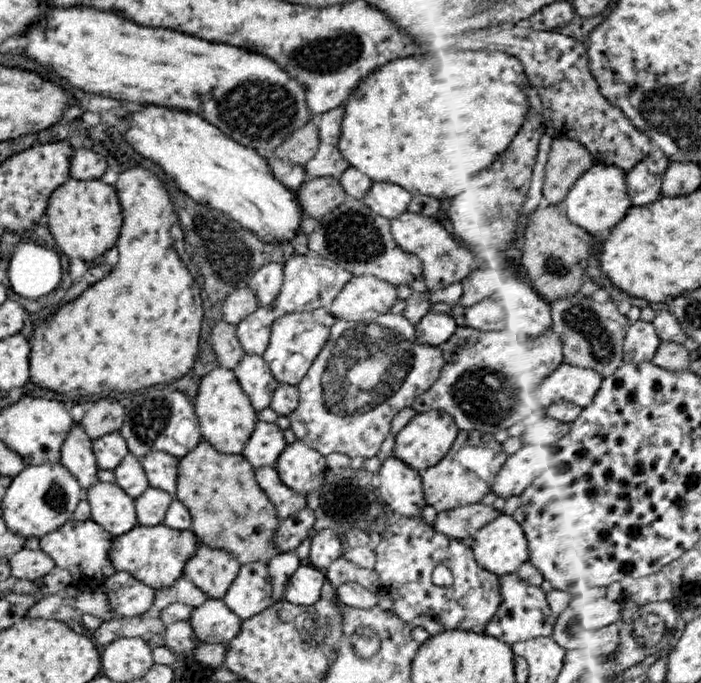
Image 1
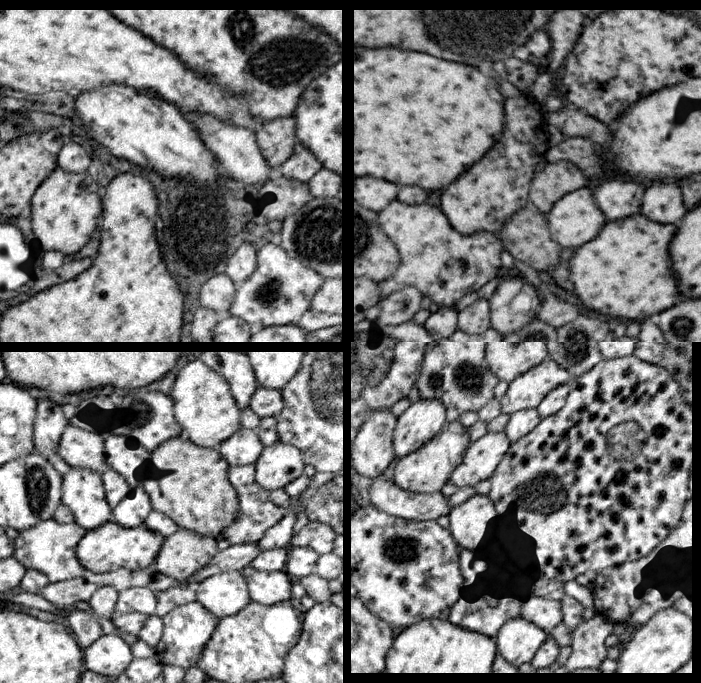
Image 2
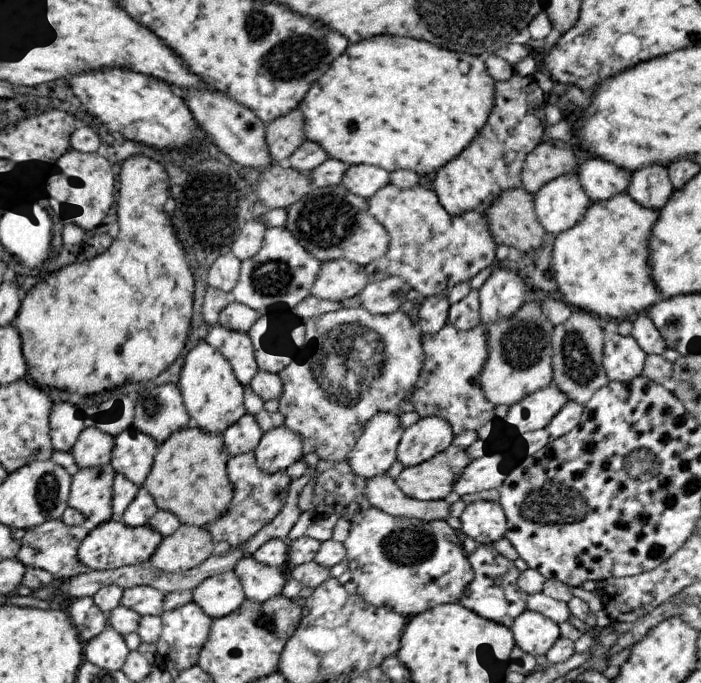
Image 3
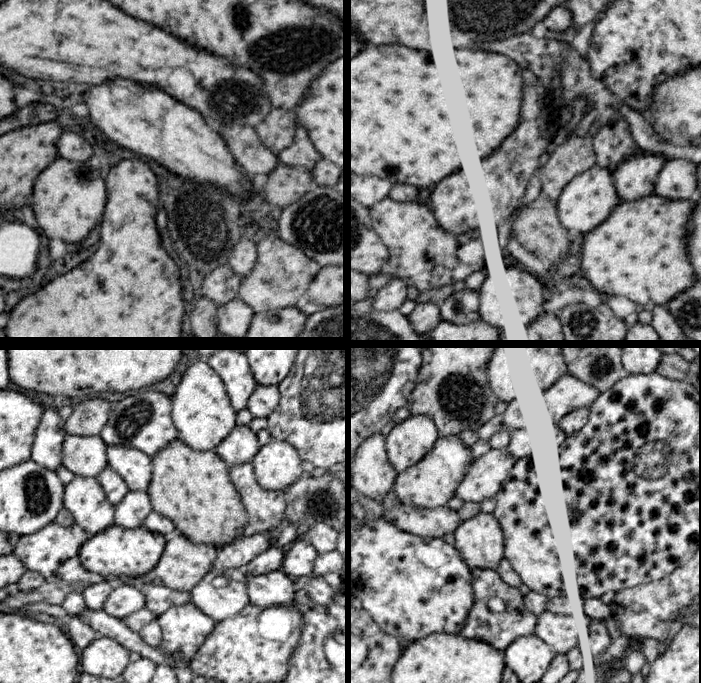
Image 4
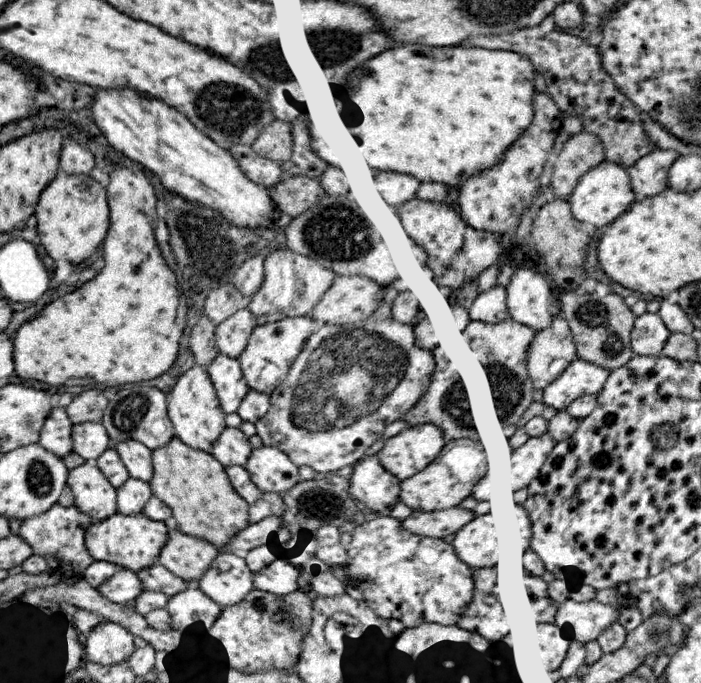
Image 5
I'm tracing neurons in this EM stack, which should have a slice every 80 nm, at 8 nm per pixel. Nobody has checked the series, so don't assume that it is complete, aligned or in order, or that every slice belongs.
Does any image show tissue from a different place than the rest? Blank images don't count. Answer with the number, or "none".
none

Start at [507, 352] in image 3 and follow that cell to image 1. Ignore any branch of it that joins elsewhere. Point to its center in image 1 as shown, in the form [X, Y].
[542, 356]

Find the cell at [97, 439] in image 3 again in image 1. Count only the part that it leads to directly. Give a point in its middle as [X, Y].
[109, 451]

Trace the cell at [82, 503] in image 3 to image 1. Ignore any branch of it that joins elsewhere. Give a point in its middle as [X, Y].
[111, 509]

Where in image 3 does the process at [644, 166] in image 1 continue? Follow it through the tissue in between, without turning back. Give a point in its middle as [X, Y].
[600, 179]

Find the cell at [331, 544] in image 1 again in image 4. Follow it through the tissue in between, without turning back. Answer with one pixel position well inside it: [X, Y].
[299, 557]

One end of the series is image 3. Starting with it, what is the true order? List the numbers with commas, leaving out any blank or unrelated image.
3, 2, 4, 5, 1

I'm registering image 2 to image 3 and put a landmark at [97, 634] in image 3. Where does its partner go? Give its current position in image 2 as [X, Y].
[95, 639]

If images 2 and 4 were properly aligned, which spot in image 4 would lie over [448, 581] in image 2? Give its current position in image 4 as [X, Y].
[453, 595]

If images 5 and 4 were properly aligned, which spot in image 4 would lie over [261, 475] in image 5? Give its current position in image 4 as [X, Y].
[272, 474]

